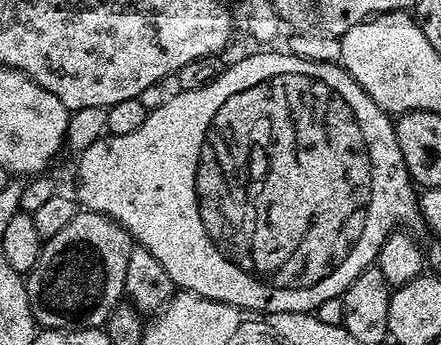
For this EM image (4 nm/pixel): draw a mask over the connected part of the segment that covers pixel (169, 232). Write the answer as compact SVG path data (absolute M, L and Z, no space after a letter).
M260 49L257 55L246 56L233 67L232 64L225 66L224 72L202 89L180 91L161 107L153 106L146 121L134 133L108 135L94 141L94 145L79 152L80 184L74 195L83 210L106 215L128 230L139 246L162 261L162 269L170 273L173 284L185 292L246 311L312 313L317 303L341 298L344 290L375 264L388 234L417 218L418 191L408 175L406 161L402 161L393 116L372 100L370 93L354 81L345 67L336 61L323 63L320 59L303 59L300 55L283 55L272 50L276 49Z

